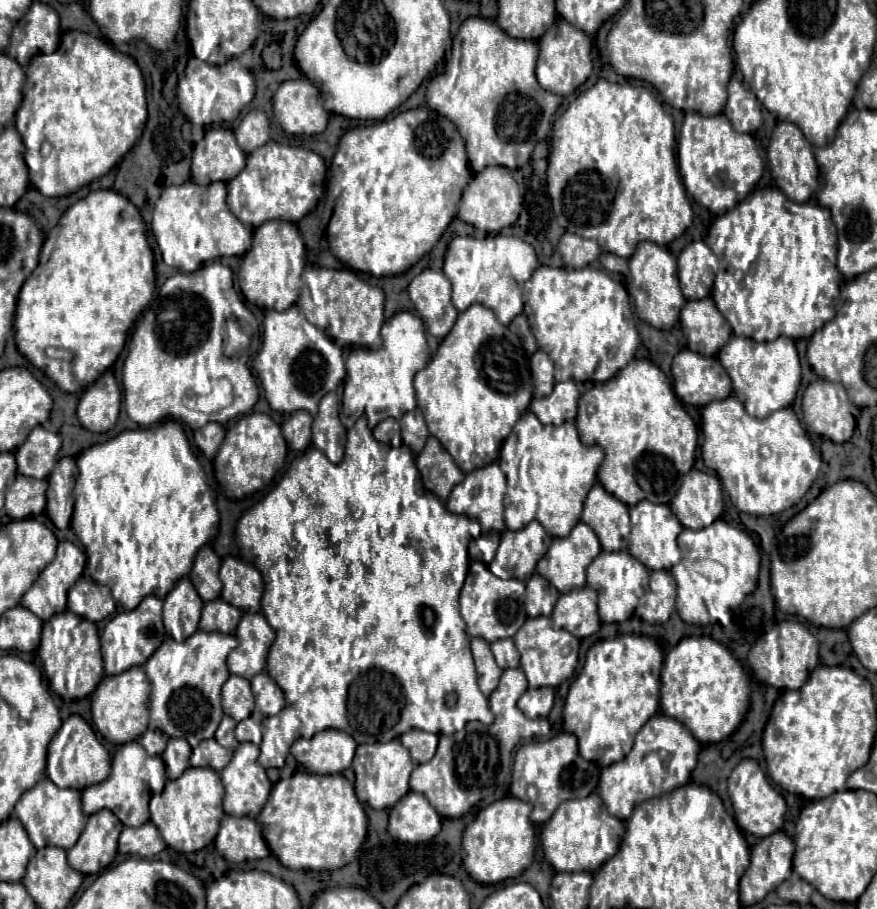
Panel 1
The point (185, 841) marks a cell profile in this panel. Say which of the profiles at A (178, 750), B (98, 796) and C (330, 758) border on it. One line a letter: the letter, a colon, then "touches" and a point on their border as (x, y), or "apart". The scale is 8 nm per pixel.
A: touches (179, 776)
B: touches (150, 798)
C: apart

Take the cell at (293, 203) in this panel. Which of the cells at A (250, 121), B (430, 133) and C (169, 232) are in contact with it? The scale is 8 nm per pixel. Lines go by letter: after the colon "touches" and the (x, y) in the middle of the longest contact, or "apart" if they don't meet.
A: touches (259, 146)
B: touches (326, 176)
C: touches (235, 215)

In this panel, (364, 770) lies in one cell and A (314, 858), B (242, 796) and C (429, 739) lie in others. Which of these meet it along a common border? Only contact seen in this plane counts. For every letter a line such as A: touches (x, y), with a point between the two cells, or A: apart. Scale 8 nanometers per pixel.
A: touches (358, 797)
B: apart
C: touches (407, 751)

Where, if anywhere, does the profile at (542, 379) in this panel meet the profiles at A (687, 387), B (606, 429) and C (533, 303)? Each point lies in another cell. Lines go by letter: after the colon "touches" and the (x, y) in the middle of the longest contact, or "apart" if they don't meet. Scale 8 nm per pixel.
A: apart
B: apart
C: touches (551, 361)

